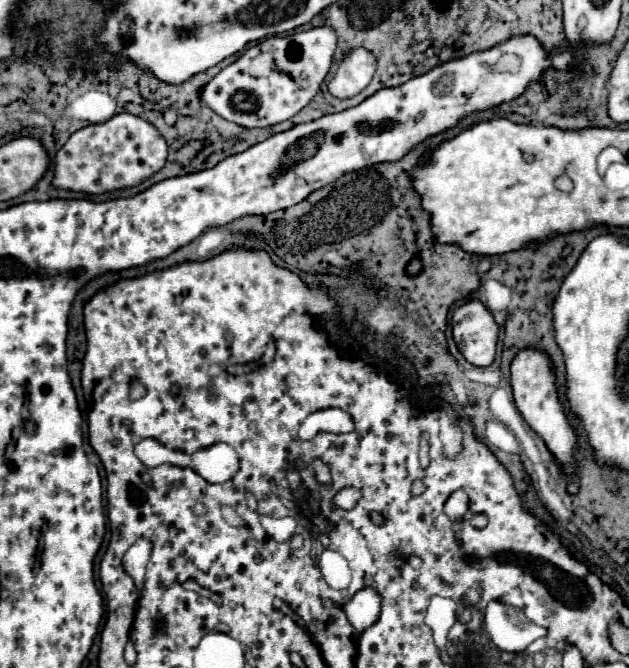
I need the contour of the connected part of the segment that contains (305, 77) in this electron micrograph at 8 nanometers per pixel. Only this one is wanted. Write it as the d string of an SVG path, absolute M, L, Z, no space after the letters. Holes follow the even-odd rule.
M311 28L305 32L295 32L291 36L283 36L283 38L269 38L259 42L257 46L251 46L249 50L245 50L233 64L229 64L227 68L223 68L205 88L203 88L203 102L221 118L223 116L295 116L301 108L305 108L311 98L319 92L321 82L325 80L329 66L333 62L333 54L335 54L335 46L337 46L337 36L331 28ZM265 50L273 50L273 64L275 70L269 76L253 76L249 72L249 64L251 60L255 60L261 52Z

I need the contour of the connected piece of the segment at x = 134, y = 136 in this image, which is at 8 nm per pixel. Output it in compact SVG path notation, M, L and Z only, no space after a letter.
M117 114L107 122L91 124L71 134L67 144L55 156L53 184L57 188L85 194L129 188L161 170L165 158L165 138L153 124L147 124L147 120L133 114Z

